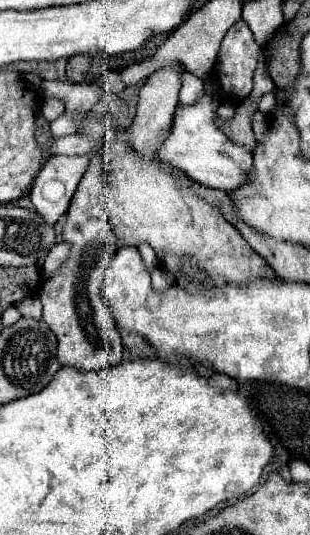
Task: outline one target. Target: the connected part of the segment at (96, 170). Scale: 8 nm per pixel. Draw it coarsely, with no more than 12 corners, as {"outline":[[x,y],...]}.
{"outline":[[96,155],[66,213],[70,255],[40,291],[58,361],[122,359],[102,301],[118,239]]}

